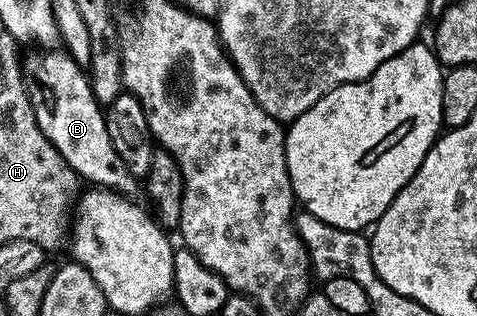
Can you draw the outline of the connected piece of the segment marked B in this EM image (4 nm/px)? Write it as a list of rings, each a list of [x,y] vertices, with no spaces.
[[[62,50],[37,52],[41,53],[24,58],[22,74],[26,80],[29,102],[43,135],[84,182],[87,180],[92,186],[111,189],[122,196],[133,195],[136,189],[138,192],[138,178],[127,171],[126,163],[116,154],[108,138],[104,108],[91,91],[86,70]]]

